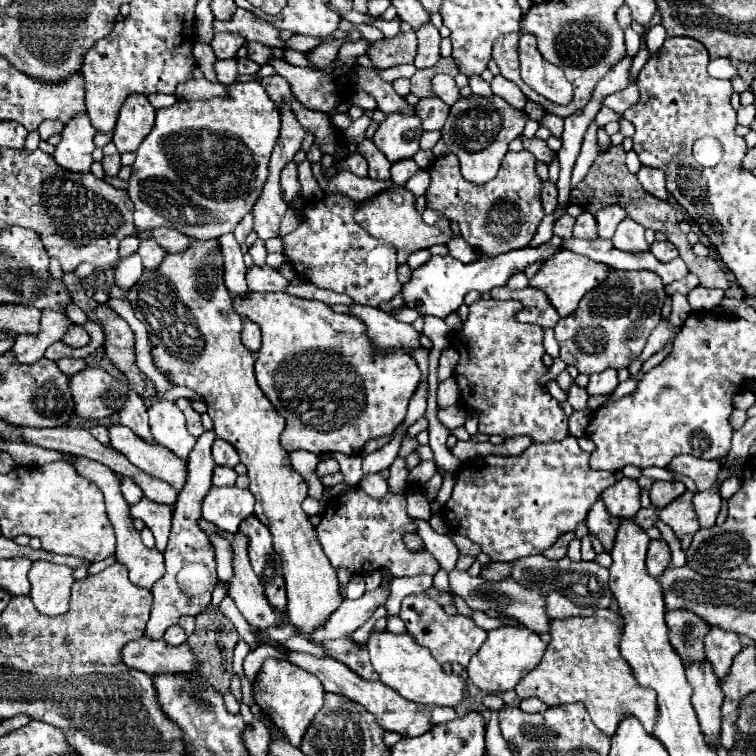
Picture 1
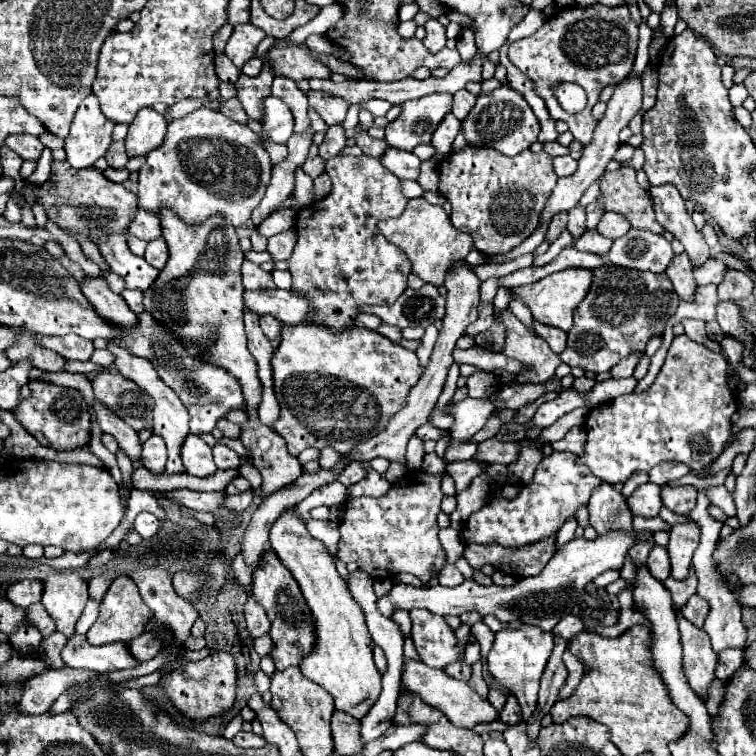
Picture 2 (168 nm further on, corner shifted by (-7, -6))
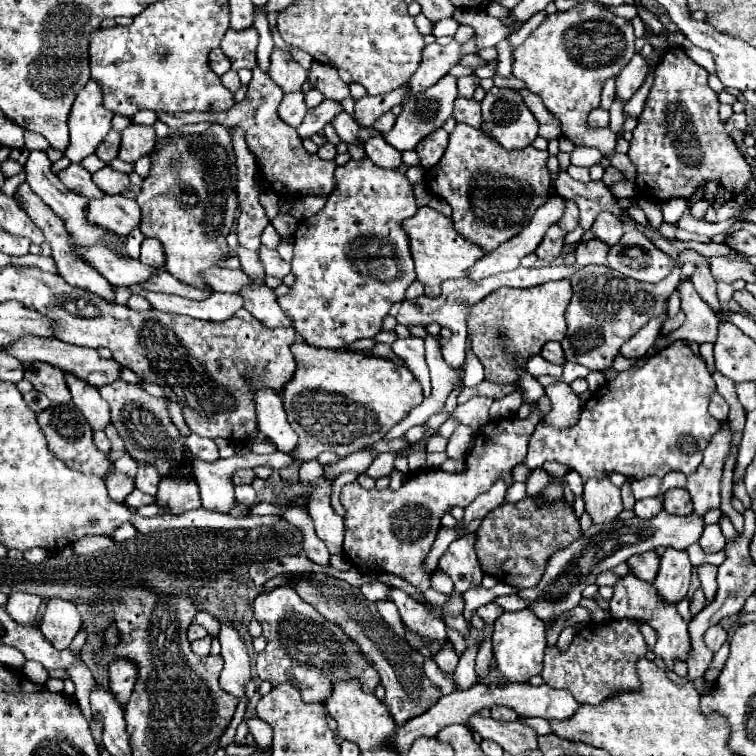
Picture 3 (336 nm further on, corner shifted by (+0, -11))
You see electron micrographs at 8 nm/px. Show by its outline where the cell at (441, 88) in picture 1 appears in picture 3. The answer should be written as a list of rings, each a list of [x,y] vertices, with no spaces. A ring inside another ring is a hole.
[[[458,97],[454,103],[454,119],[460,123],[466,123],[470,127],[480,129],[482,127],[482,111],[480,111],[480,103],[474,99],[464,99]]]

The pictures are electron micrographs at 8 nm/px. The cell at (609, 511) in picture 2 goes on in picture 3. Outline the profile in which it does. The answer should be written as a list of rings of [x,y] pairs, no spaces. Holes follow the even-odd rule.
[[[588,479],[584,483],[584,501],[594,523],[610,523],[622,511],[620,489],[608,479]]]

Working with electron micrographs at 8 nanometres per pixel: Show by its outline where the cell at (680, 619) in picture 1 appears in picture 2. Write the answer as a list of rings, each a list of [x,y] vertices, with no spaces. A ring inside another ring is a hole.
[[[691,596],[685,606],[681,606],[681,614],[685,620],[691,620],[697,628],[703,628],[703,622],[709,614],[709,606],[701,596]]]

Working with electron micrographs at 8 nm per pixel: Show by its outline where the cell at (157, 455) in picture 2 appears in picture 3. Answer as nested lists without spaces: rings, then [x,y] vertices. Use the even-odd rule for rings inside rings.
[[[140,465],[140,467],[138,467],[138,475],[136,475],[136,479],[134,479],[136,489],[144,491],[146,495],[156,495],[158,483],[160,483],[160,477],[158,477],[154,465]]]

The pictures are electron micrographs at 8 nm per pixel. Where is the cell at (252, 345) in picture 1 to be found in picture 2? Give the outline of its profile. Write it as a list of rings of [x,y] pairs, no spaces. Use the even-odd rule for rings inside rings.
[[[261,316],[261,330],[269,340],[275,340],[279,336],[279,326],[279,320],[275,320],[273,316]]]

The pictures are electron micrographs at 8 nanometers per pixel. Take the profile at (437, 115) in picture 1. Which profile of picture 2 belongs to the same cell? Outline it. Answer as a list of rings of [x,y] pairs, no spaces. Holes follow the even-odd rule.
[[[447,114],[447,118],[443,118],[443,122],[439,124],[439,130],[435,130],[431,140],[431,144],[437,148],[437,158],[445,158],[451,152],[451,144],[459,128],[461,128],[461,122],[453,114]]]

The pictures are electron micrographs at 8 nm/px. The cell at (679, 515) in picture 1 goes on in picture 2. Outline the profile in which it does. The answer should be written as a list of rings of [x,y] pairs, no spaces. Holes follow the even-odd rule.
[[[693,520],[675,524],[669,530],[669,558],[671,558],[671,576],[685,578],[691,566],[691,558],[695,548],[699,546],[699,526]]]

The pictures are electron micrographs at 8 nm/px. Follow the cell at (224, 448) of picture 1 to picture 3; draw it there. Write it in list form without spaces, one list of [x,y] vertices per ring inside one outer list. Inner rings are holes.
[[[192,433],[190,437],[186,437],[186,445],[188,445],[190,453],[202,461],[216,461],[218,459],[218,447],[208,437],[200,437],[200,435]]]

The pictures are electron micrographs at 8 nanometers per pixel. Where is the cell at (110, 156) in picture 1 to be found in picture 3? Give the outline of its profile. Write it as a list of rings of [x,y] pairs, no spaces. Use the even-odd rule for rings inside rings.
[[[112,129],[112,131],[104,137],[104,141],[98,145],[96,155],[98,155],[104,163],[110,163],[112,159],[118,157],[118,147],[120,147],[120,133]]]

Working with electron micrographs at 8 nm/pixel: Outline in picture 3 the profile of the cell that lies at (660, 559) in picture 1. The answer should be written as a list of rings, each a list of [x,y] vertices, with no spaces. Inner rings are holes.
[[[646,551],[644,555],[632,555],[632,559],[628,559],[628,567],[630,571],[642,579],[642,581],[654,581],[656,573],[658,573],[658,555],[654,551]]]

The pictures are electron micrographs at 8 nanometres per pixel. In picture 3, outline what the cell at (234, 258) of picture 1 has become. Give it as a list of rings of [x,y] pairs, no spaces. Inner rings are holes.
[[[264,387],[256,393],[256,415],[258,431],[272,439],[278,451],[290,453],[298,445],[298,435],[286,421],[282,399],[272,389]]]

